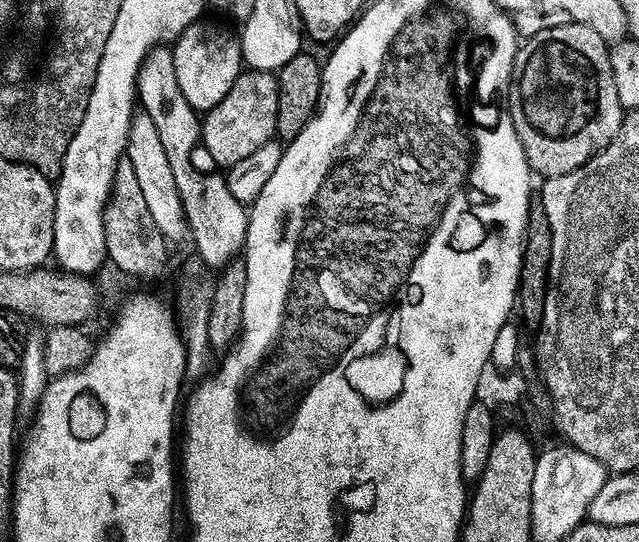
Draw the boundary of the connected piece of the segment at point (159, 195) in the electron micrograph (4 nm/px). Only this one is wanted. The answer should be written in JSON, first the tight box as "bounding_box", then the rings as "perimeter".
{"bounding_box":[126,111,189,245],"perimeter":[[[137,111],[132,117],[132,125],[128,131],[128,147],[126,157],[133,164],[135,177],[142,186],[143,197],[146,198],[150,218],[153,219],[157,232],[164,236],[169,245],[180,244],[189,239],[187,218],[184,216],[182,200],[174,184],[174,177],[170,172],[170,165],[166,160],[165,151],[158,140],[158,131],[154,123],[143,111]]]}

